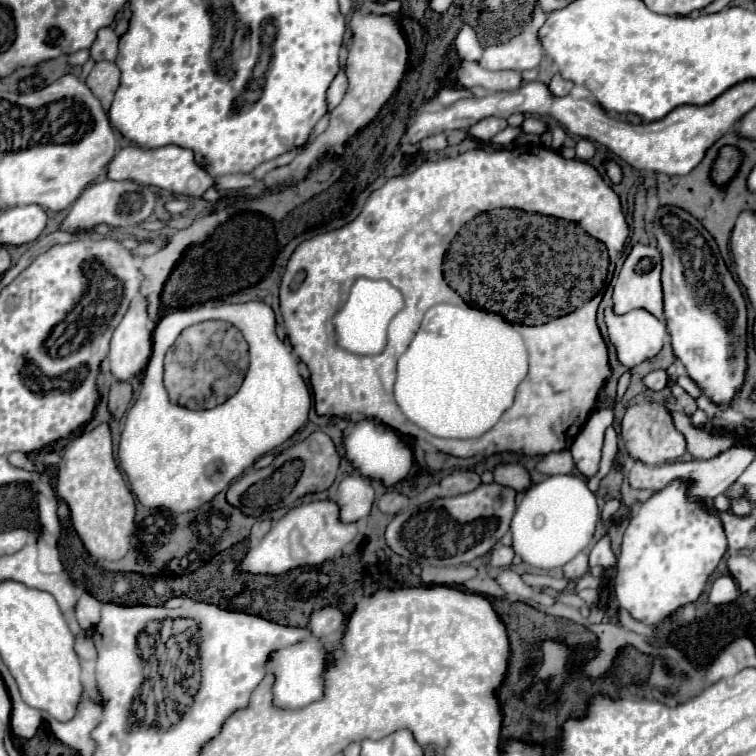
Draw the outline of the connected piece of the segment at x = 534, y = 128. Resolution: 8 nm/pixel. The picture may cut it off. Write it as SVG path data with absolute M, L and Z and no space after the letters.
M526 117L522 123L522 131L526 133L544 133L544 129L546 129L546 123L534 117Z

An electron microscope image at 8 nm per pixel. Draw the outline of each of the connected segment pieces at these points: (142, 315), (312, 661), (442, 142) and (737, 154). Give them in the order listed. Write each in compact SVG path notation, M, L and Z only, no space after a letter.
M134 299L128 313L116 327L110 341L110 373L116 381L130 381L138 377L152 355L150 325L146 315L146 301Z
M306 637L296 645L290 645L286 649L280 649L276 653L272 653L272 661L268 663L268 671L272 671L276 675L276 683L274 683L274 703L278 707L286 707L286 709L300 709L306 707L312 701L318 701L324 695L324 685L322 685L322 665L328 659L328 655L322 649L324 639L316 639L316 637Z
M438 133L438 135L432 135L432 137L426 137L424 141L420 141L420 147L422 151L440 151L440 149L446 149L446 135L444 133Z
M724 145L718 151L718 157L710 169L710 177L712 183L720 189L724 189L724 185L728 185L728 181L732 181L732 177L736 175L736 169L740 169L740 161L744 161L744 151L734 147L734 145Z

